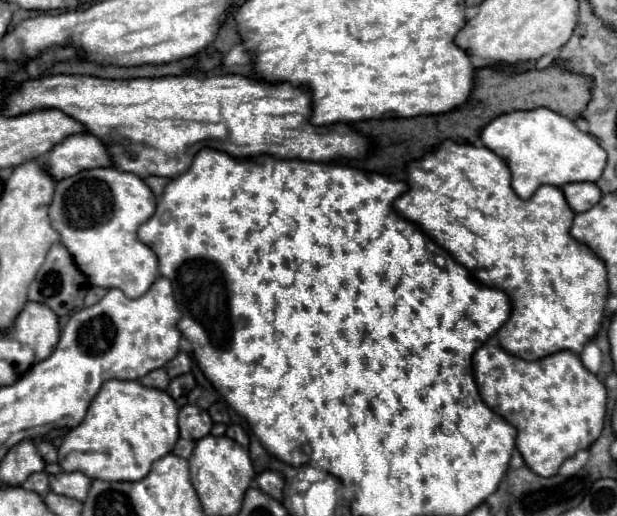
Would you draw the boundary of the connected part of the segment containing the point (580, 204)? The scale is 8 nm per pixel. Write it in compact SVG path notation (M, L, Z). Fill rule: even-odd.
M567 183L561 189L573 213L583 213L601 199L601 191L595 183Z

